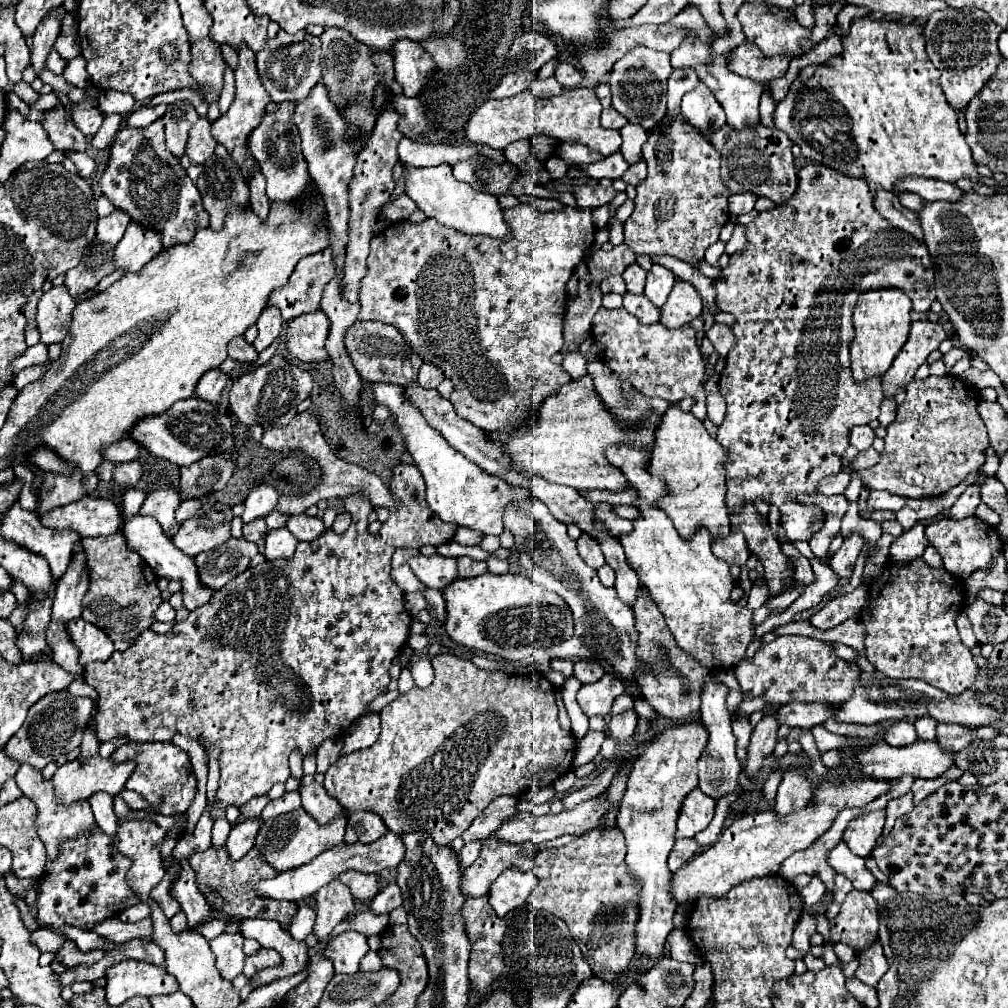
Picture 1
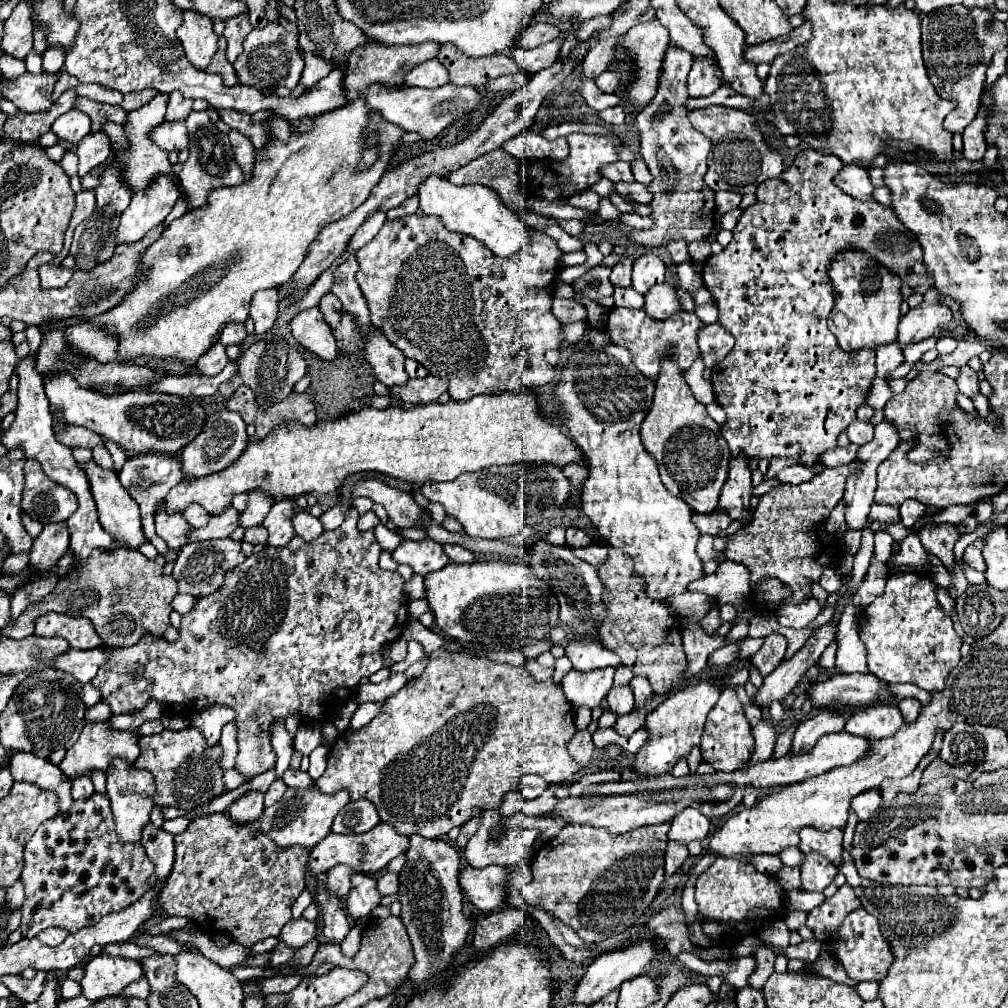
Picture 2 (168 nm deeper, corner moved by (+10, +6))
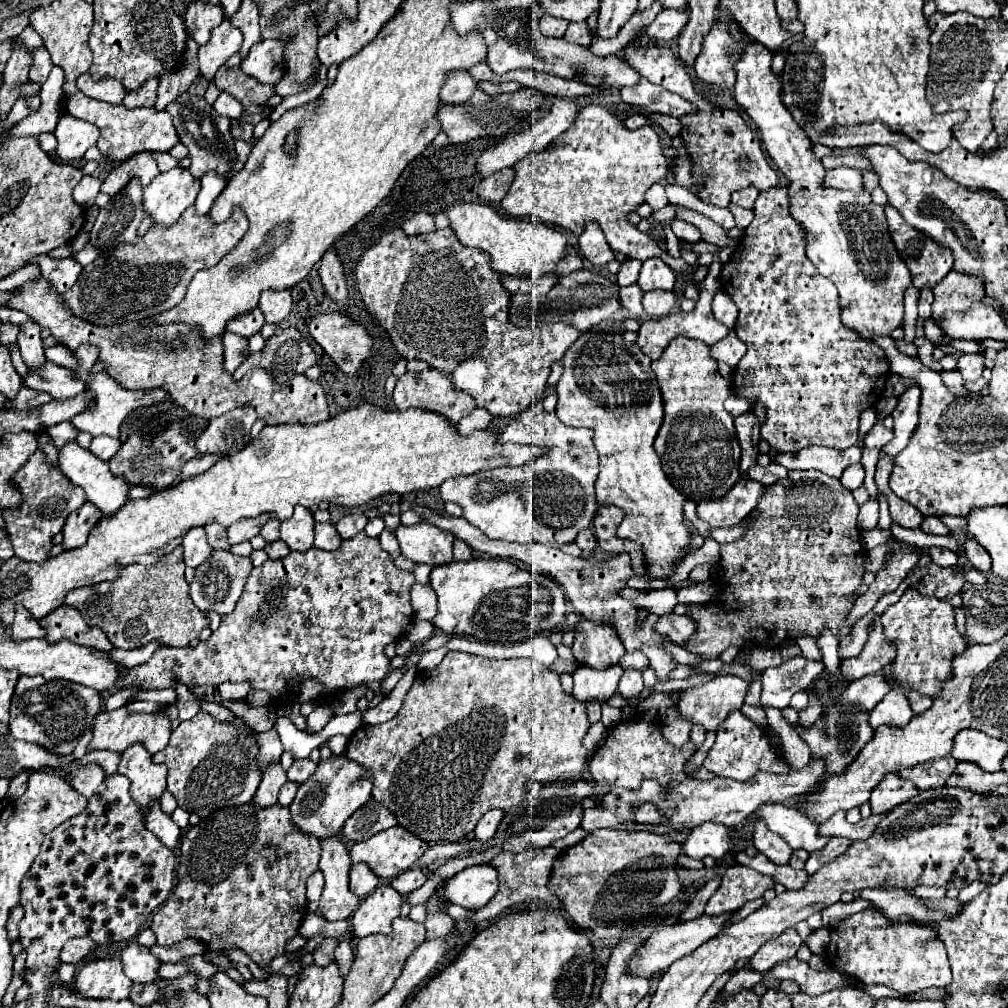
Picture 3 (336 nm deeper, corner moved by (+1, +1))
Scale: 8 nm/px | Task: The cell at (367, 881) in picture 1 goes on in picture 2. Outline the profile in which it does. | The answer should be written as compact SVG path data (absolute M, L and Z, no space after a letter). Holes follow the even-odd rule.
M362 872L352 874L352 888L346 898L346 908L354 920L362 916L370 916L370 912L378 906L380 898L382 896L378 894L376 880L372 876L362 874Z

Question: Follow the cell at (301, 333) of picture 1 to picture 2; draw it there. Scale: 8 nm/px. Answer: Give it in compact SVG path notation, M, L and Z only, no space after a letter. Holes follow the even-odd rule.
M318 308L300 312L290 322L290 330L292 330L292 336L296 338L296 342L302 344L308 352L316 354L318 358L334 360L338 356L336 340Z

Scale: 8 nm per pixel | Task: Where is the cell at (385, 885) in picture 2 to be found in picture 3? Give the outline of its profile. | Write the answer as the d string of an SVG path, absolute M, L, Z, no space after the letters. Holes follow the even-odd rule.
M407 869L405 873L397 875L393 881L391 881L391 887L399 893L399 895L409 895L411 891L419 889L423 883L427 881L427 873L423 869Z

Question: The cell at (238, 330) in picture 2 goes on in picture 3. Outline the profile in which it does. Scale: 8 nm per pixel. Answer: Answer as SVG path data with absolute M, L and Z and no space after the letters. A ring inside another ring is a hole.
M253 309L249 313L241 313L241 317L233 317L233 321L229 321L229 325L227 325L227 331L249 339L257 331L261 331L263 325L265 325L263 313L259 309Z

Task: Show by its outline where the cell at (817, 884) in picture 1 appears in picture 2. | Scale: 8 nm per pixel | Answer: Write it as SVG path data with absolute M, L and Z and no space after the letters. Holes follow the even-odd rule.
M808 854L800 866L802 870L802 890L822 892L828 884L832 884L836 876L836 866L828 862L824 856Z

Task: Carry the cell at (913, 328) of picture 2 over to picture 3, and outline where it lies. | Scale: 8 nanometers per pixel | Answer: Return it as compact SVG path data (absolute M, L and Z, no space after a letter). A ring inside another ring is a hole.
M951 269L935 287L933 301L933 317L941 317L947 309L965 311L973 303L985 297L985 283L979 277L965 277L965 273L957 273Z

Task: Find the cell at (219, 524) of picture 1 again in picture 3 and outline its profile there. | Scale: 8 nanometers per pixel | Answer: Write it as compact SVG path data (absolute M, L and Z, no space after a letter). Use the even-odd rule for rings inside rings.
M259 515L253 519L239 519L237 523L233 523L227 533L229 533L229 543L241 543L241 541L249 541L251 537L259 535L261 525L265 525L269 521L269 515Z

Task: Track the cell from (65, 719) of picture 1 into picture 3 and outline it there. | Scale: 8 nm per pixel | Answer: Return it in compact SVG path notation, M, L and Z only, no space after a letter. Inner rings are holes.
M19 677L11 701L9 729L15 739L35 741L57 755L67 755L77 747L81 735L93 727L99 709L101 697L95 689L69 681L45 681L45 677Z

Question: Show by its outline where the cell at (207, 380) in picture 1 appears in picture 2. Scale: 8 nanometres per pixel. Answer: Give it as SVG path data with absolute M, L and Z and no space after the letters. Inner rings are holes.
M216 342L204 356L200 356L200 360L196 362L196 374L200 376L216 376L224 366L228 364L224 346L220 342Z

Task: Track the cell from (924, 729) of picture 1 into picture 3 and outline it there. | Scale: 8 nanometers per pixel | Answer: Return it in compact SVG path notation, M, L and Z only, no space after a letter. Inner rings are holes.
M907 693L907 697L909 697L911 709L915 715L919 715L931 707L931 697L925 697L923 693Z

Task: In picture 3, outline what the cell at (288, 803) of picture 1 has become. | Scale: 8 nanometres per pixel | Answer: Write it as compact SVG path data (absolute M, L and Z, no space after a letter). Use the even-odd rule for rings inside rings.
M287 781L283 787L281 787L281 791L279 791L279 803L281 805L291 805L291 801L295 799L295 793L297 793L297 783L291 783L291 781Z

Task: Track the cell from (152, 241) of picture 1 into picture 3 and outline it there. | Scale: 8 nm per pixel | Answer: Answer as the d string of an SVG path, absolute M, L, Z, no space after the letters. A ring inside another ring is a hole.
M173 167L171 171L159 173L145 189L143 203L151 213L153 223L173 225L181 213L195 203L201 189L201 181L185 167Z

